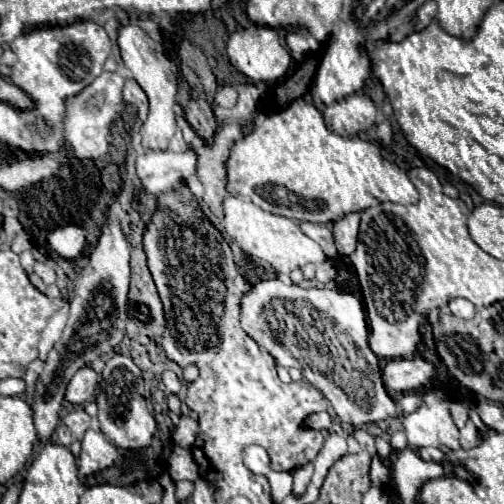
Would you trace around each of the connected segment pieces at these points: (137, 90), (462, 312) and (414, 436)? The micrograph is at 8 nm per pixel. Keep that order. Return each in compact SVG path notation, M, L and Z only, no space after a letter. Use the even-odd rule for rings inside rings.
M125 79L123 99L125 99L127 103L131 103L133 107L137 107L137 111L139 111L139 117L141 117L141 119L145 119L145 117L147 117L147 109L149 109L147 95L145 95L145 91L137 85L137 81L135 81L135 79Z
M453 299L449 303L449 309L455 317L461 317L461 319L471 319L475 315L475 307L467 299Z
M435 393L423 395L423 405L419 407L419 411L403 419L403 427L411 449L441 447L441 445L453 451L461 449L459 429L455 427L449 415L449 405Z

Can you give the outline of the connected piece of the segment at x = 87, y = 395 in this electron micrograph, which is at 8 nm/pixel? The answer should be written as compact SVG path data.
M81 367L67 385L65 401L73 405L87 403L95 395L95 389L97 389L97 373L91 367Z

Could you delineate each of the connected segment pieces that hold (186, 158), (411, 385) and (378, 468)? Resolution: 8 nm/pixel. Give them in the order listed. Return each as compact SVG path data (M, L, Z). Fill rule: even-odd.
M191 149L183 153L145 151L137 157L137 177L151 195L173 189L191 175L195 175L195 153Z
M391 359L383 367L383 383L391 391L413 391L433 377L435 369L425 359Z
M375 457L371 461L371 483L379 488L383 488L383 485L389 483L389 469L387 469L387 465L383 465L379 461L379 457Z

